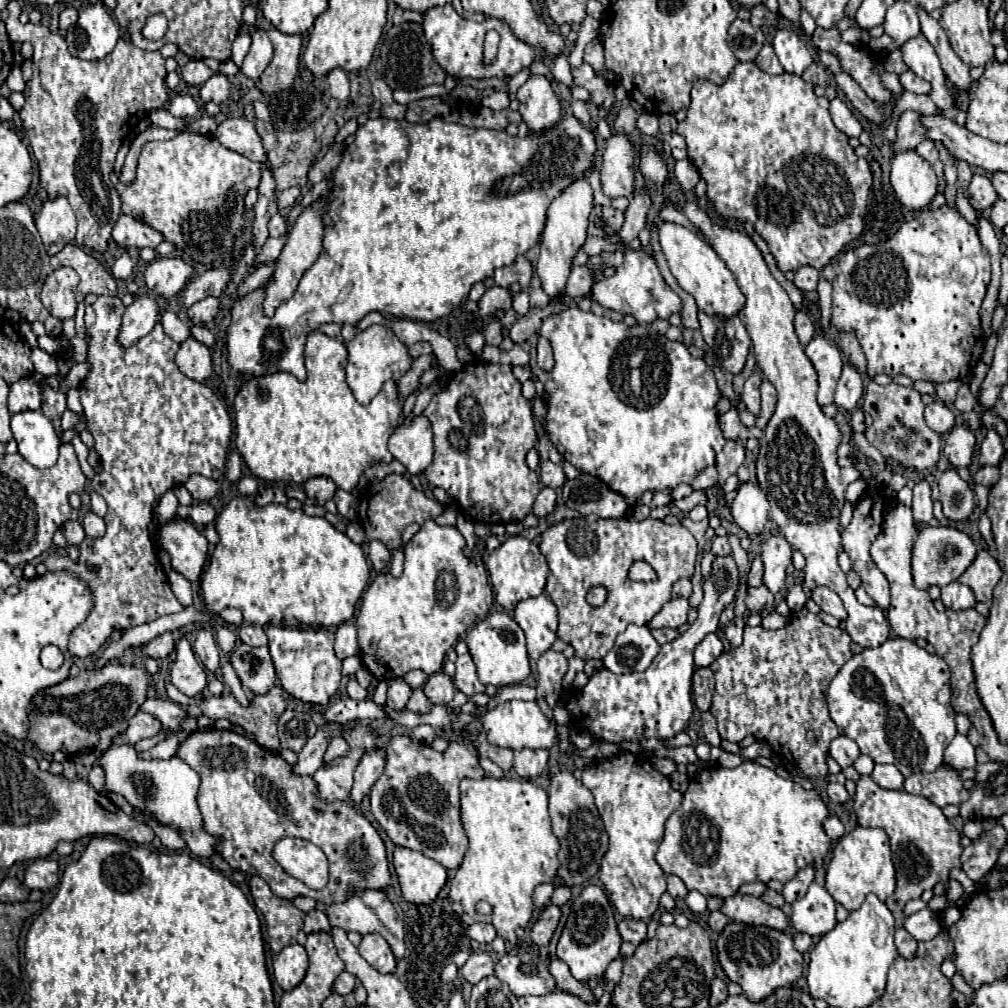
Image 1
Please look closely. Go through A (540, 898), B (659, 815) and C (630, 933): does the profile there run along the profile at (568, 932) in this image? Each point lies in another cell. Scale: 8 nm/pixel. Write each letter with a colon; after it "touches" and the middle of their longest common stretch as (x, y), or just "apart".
A: apart
B: touches (607, 895)
C: touches (619, 933)

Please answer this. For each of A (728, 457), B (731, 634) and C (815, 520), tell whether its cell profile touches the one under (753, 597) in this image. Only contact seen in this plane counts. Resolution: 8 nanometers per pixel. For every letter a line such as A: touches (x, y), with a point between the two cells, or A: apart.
A: apart
B: apart
C: apart

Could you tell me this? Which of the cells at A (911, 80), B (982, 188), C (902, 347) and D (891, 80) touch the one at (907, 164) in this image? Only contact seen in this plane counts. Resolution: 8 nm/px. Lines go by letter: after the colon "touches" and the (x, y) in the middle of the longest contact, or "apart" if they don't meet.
A: apart
B: apart
C: touches (923, 208)
D: apart

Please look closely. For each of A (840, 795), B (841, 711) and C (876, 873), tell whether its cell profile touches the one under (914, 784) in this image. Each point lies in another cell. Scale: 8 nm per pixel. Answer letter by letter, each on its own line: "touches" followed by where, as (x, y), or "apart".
A: apart
B: touches (925, 771)
C: apart

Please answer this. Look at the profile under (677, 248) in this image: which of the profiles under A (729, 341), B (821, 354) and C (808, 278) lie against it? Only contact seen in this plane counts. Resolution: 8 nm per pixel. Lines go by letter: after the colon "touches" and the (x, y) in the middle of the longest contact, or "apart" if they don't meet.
A: touches (718, 315)
B: apart
C: apart

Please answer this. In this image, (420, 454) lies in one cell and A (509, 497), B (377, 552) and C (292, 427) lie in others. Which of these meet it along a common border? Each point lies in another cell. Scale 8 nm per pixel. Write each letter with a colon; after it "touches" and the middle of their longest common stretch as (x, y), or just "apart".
A: touches (431, 440)
B: apart
C: touches (388, 440)

